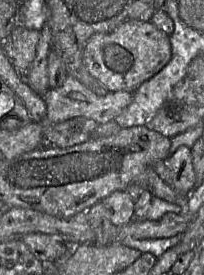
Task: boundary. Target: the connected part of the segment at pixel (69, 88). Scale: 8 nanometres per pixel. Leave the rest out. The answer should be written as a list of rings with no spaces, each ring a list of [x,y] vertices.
[[[67,75],[62,86],[49,88],[42,96],[46,103],[46,121],[48,123],[60,123],[71,118],[83,117],[105,124],[114,120],[132,102],[133,92],[114,91],[104,96],[99,96],[83,85],[71,75]]]

